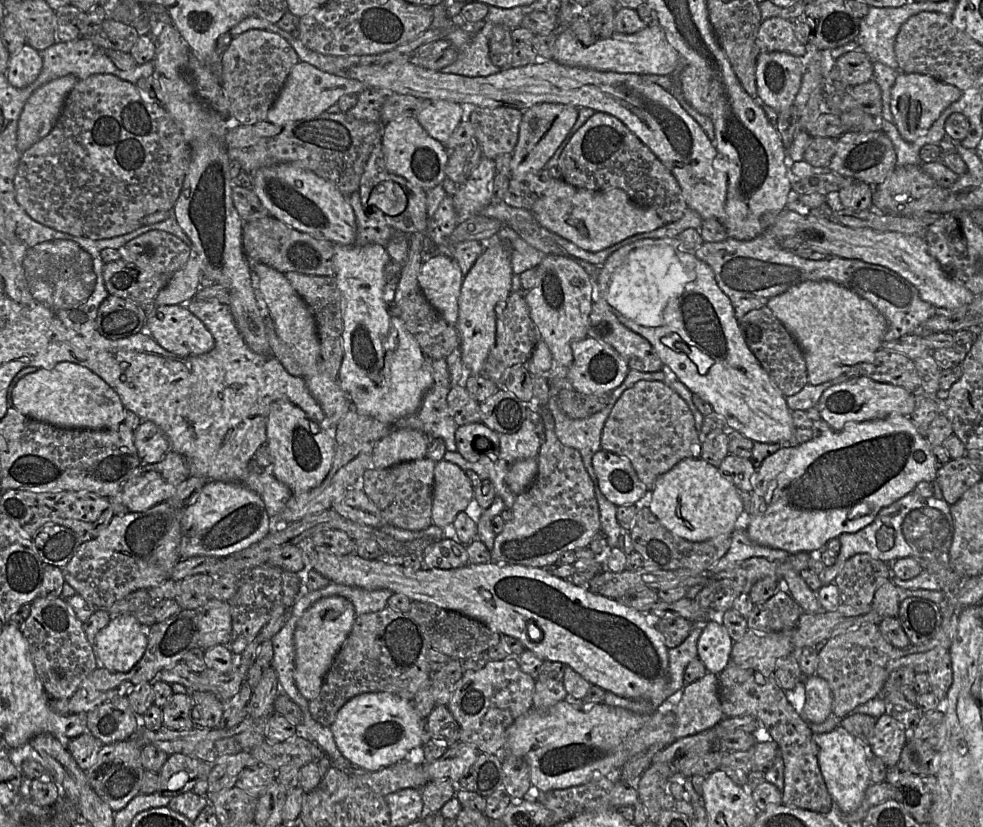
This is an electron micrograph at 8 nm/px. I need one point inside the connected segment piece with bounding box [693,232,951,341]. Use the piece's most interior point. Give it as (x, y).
(750, 273)

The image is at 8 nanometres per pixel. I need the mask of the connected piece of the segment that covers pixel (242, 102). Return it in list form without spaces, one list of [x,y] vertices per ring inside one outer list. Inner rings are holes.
[[[249,29],[233,37],[222,55],[221,84],[229,102],[229,117],[234,123],[249,125],[266,120],[268,110],[280,93],[292,68],[300,61],[292,45],[279,33],[264,29]]]

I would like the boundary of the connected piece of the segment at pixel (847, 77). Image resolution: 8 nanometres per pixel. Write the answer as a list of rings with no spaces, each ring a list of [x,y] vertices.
[[[862,50],[847,52],[836,59],[831,80],[839,80],[845,86],[865,84],[873,79],[874,62]]]

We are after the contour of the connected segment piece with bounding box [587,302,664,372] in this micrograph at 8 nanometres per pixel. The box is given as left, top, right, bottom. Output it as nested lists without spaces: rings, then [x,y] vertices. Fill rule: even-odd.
[[[598,302],[592,305],[587,336],[613,347],[632,370],[657,372],[664,368],[649,341],[624,326]]]

